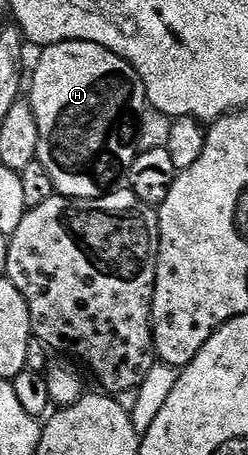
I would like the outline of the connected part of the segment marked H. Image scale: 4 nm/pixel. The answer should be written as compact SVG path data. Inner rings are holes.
M66 41L65 43L55 43L53 47L43 48L38 67L32 73L30 102L34 109L34 117L38 121L38 129L34 132L38 137L38 153L36 158L42 161L42 165L46 165L46 169L50 173L50 181L54 181L59 194L66 196L68 199L98 198L99 195L105 194L113 185L119 184L116 183L119 179L121 182L122 176L137 157L136 126L140 124L142 113L149 106L148 94L144 88L142 77L138 77L136 70L125 59L118 57L118 53L110 53L110 49L90 41Z

